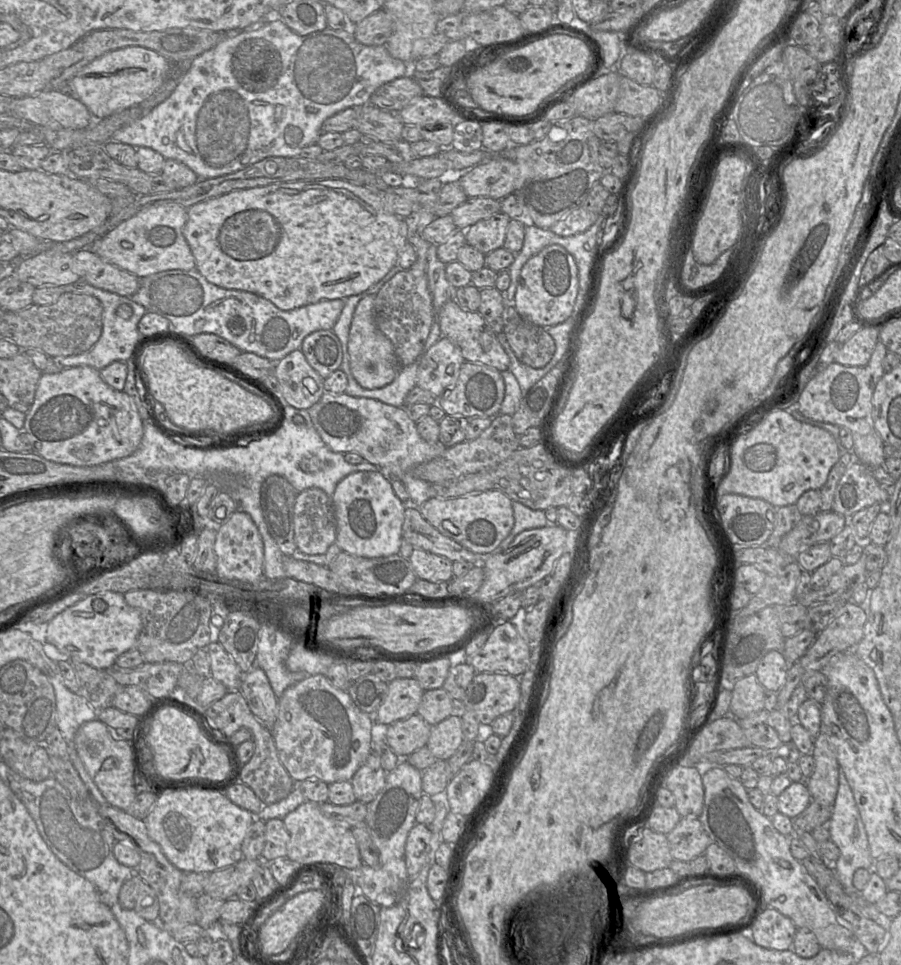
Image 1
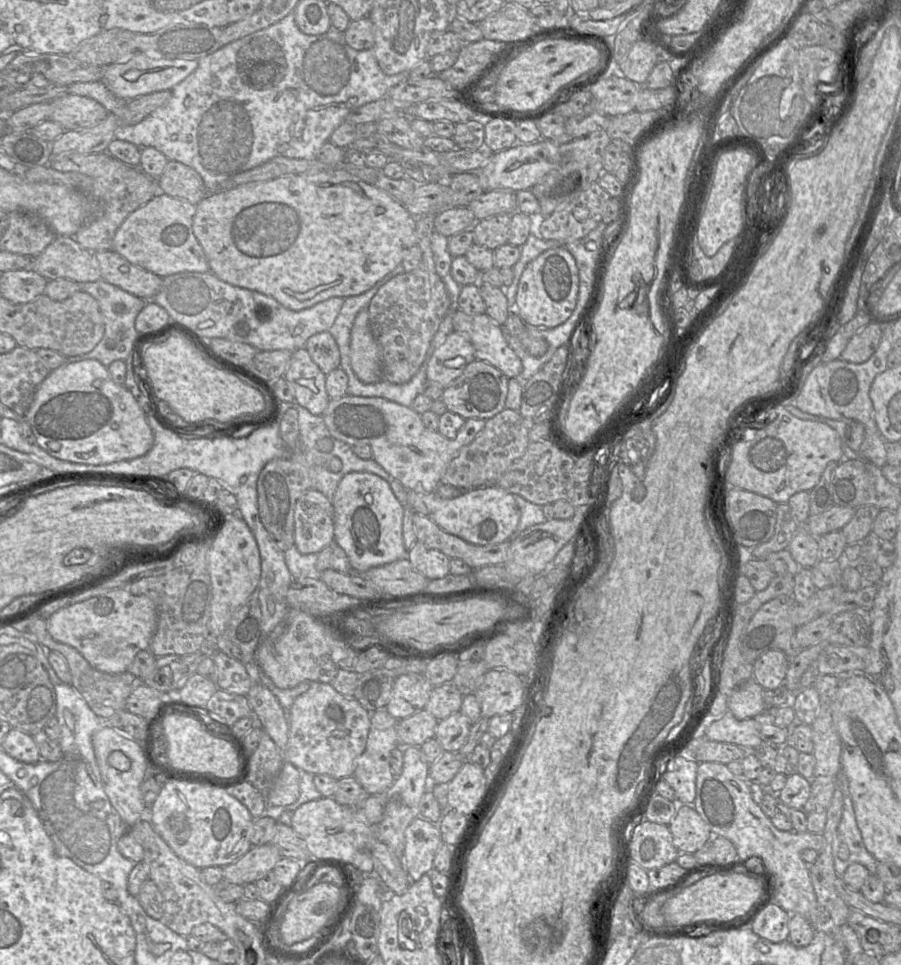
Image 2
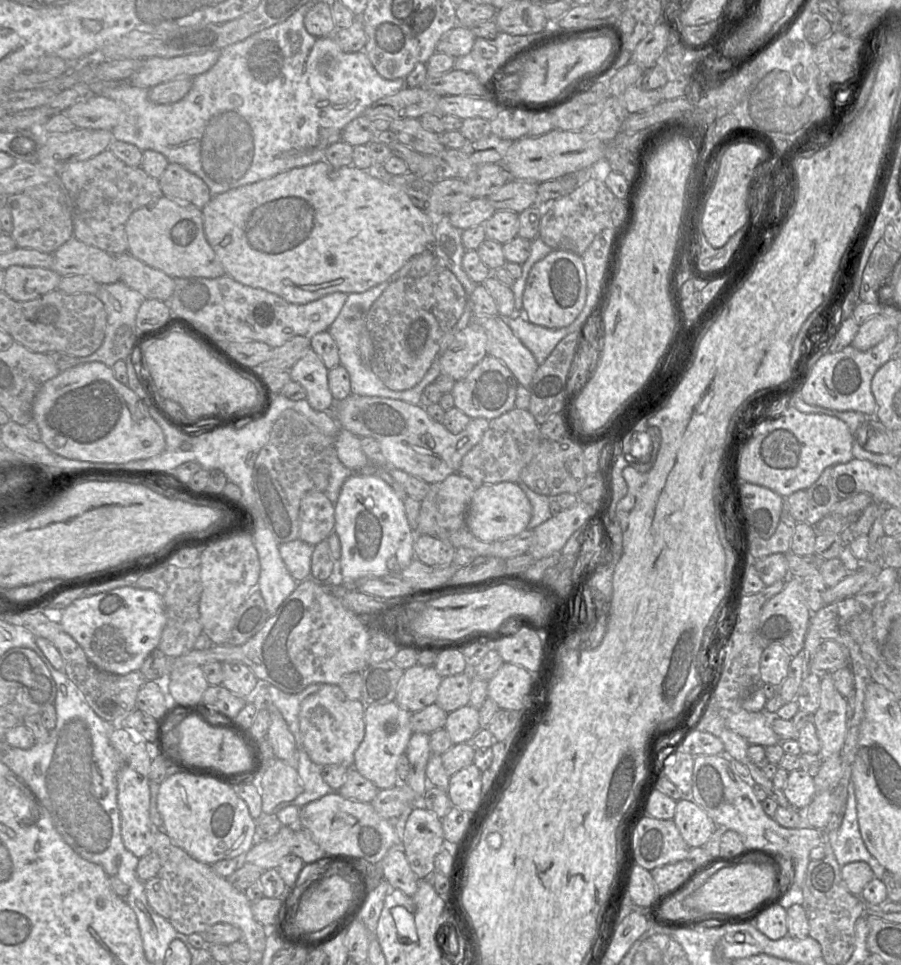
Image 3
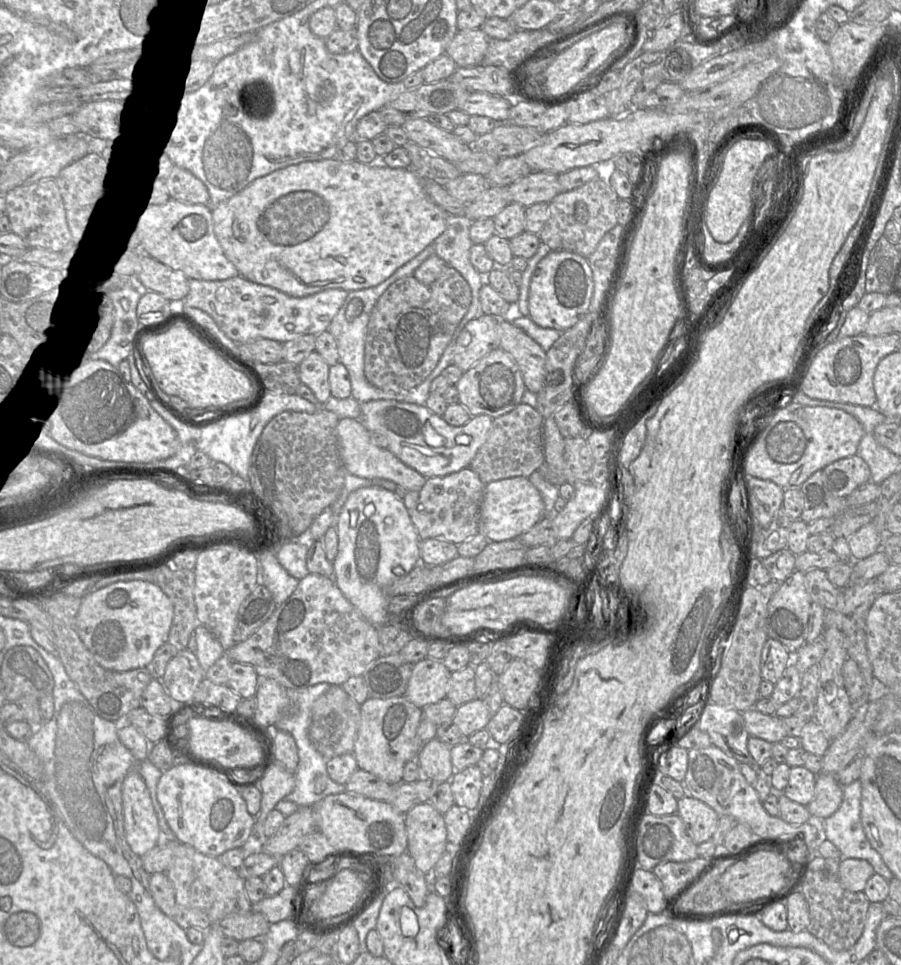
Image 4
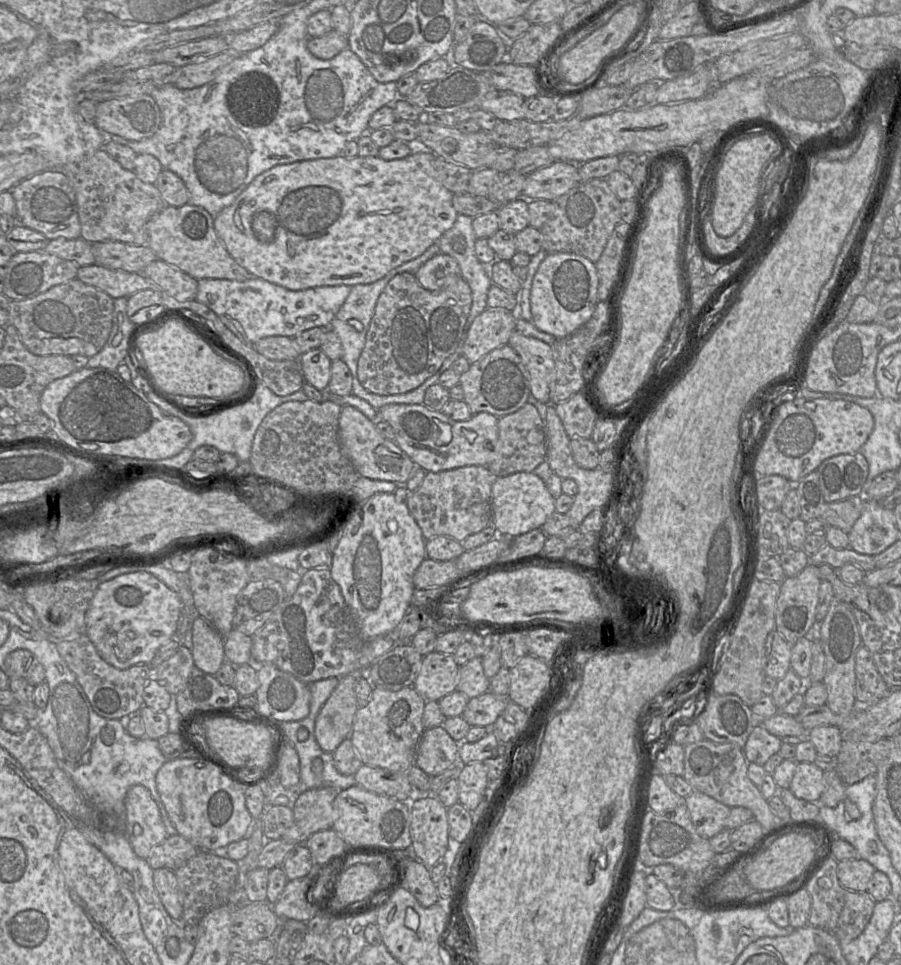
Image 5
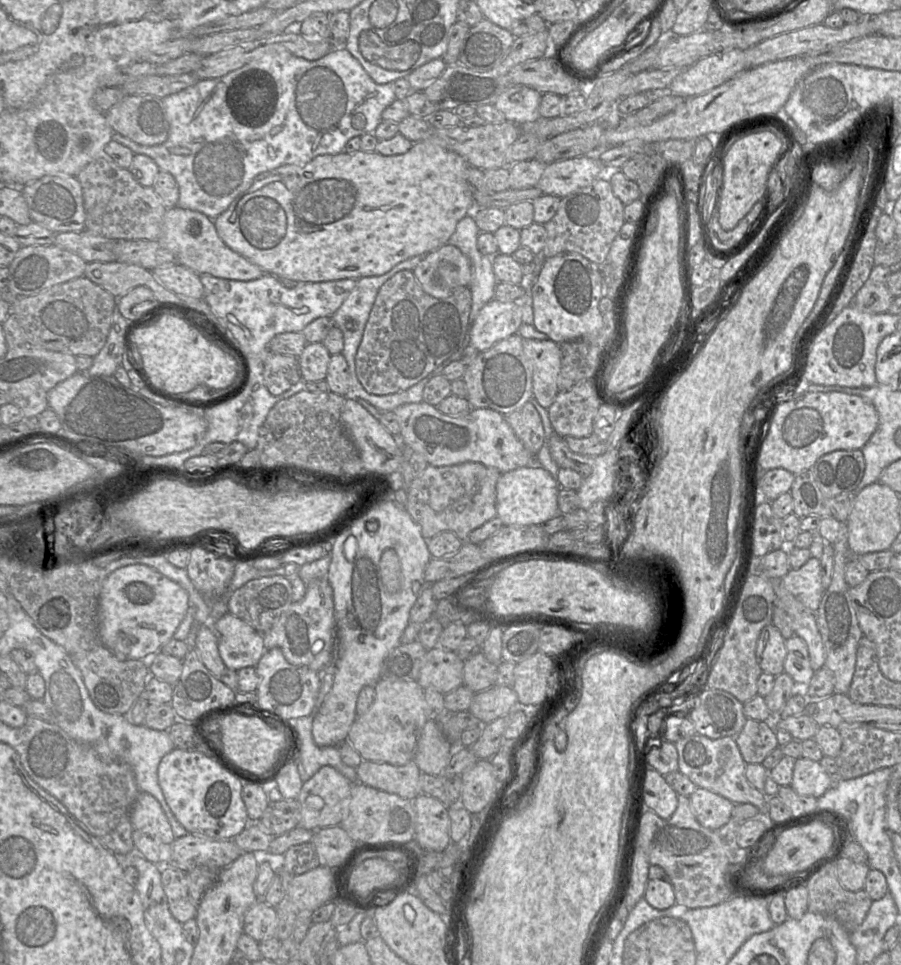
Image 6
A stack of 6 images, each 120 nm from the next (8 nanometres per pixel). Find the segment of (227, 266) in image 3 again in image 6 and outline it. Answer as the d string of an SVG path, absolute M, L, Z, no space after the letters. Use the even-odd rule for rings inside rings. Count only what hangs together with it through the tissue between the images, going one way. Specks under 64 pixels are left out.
M426 137L425 139L419 142L413 143L413 146L409 151L399 155L384 156L376 151L364 152L362 150L353 153L341 152L337 155L329 155L329 154L320 155L315 157L305 165L284 165L257 175L251 181L249 187L240 192L236 196L236 198L229 205L228 209L226 209L223 213L221 213L217 218L214 219L214 226L216 228L218 236L231 250L238 253L242 257L246 258L251 263L257 265L261 270L263 270L265 274L271 274L273 276L276 276L277 278L281 279L284 282L326 282L346 278L360 279L363 277L381 276L389 272L394 266L396 266L400 262L403 262L417 255L426 255L448 243L449 238L456 230L458 222L461 219L463 219L466 215L473 214L475 210L475 202L472 197L471 191L469 190L468 184L466 182L466 169L468 165L469 165L468 162L462 156L445 148L441 141L438 141L430 137Z

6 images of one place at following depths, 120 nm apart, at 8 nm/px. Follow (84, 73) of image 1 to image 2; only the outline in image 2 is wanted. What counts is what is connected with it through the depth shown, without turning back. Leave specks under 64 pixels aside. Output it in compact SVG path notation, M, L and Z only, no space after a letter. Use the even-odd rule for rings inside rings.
M136 53L126 62L113 63L104 67L101 80L107 88L122 100L132 100L136 97L162 90L172 90L198 67L197 60L164 59L143 53Z

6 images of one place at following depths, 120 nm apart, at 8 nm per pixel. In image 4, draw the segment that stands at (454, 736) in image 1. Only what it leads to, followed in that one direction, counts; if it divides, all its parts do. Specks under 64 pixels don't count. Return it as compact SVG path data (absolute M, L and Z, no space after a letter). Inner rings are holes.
M476 698L457 707L452 723L464 736L468 737L472 733L486 728L493 715L484 701Z

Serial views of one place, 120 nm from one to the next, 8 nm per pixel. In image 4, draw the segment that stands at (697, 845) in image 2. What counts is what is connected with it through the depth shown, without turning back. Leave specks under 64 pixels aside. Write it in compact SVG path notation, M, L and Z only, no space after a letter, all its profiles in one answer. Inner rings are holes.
M691 796L678 799L677 807L677 814L684 823L686 833L695 844L701 844L712 838L720 818L715 810Z

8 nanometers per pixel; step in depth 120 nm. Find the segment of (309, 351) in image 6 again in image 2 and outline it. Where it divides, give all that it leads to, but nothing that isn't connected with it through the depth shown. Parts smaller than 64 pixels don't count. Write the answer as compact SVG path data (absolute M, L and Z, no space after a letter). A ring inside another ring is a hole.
M306 348L293 353L283 377L294 390L295 402L313 415L322 416L331 400L326 391L326 374L312 360Z

